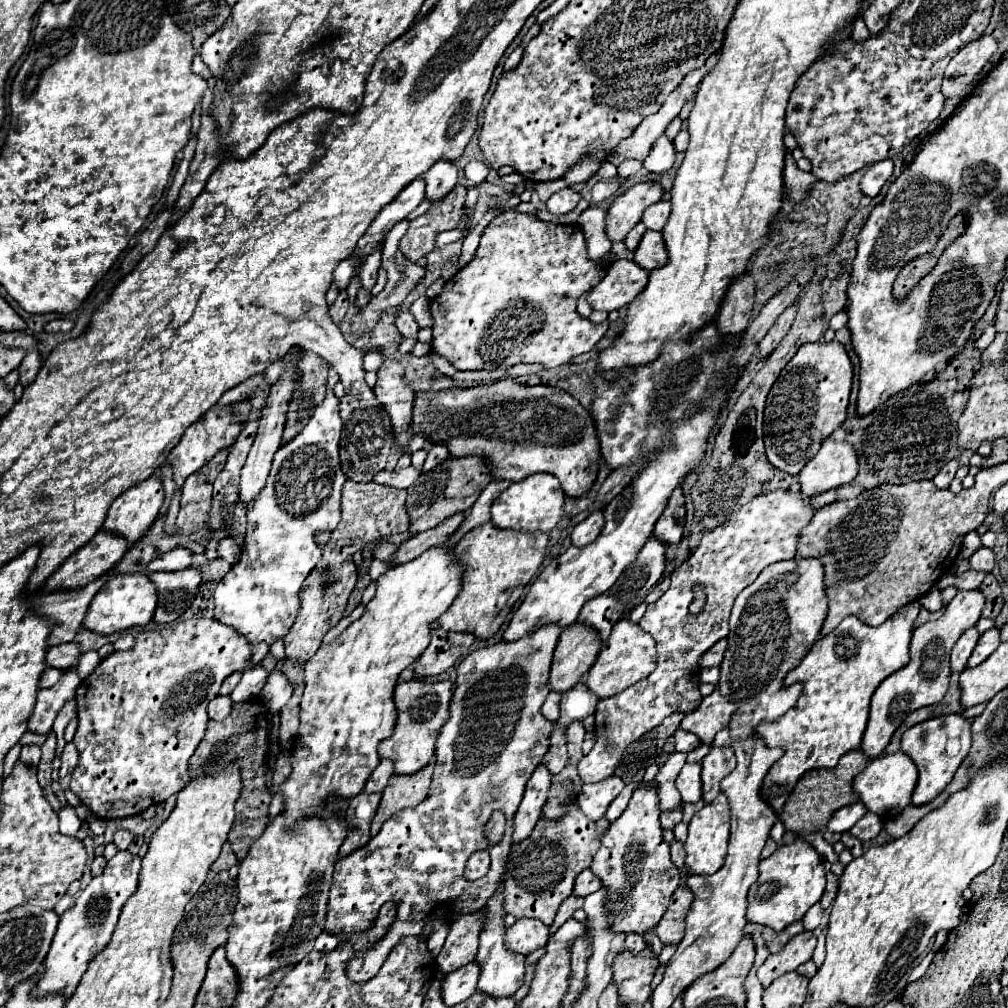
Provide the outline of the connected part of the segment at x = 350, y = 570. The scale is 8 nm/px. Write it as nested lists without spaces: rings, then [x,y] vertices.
[[[347,480],[343,486],[343,498],[341,498],[341,522],[333,530],[331,540],[323,548],[323,556],[317,562],[317,566],[311,570],[311,574],[303,582],[301,590],[301,608],[299,616],[285,636],[285,654],[287,658],[293,658],[301,664],[305,664],[321,646],[323,636],[327,630],[337,626],[345,618],[345,606],[349,600],[349,594],[353,592],[357,584],[357,570],[353,564],[353,554],[363,550],[369,542],[401,534],[409,528],[409,516],[405,510],[405,490],[389,488],[381,484],[359,484],[353,480]]]

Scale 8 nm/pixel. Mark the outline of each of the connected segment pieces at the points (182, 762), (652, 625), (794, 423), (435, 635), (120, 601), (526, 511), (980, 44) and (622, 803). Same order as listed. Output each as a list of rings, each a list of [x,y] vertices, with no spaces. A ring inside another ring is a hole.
[[[195,618],[153,632],[139,632],[135,648],[129,652],[113,652],[77,690],[79,728],[73,744],[79,750],[79,764],[71,778],[71,792],[101,820],[137,816],[149,806],[163,804],[171,794],[185,788],[189,778],[189,758],[205,734],[209,722],[207,704],[217,696],[221,682],[235,670],[247,670],[251,644],[231,626],[217,620]],[[111,672],[113,680],[105,674]]]
[[[771,490],[765,494],[755,496],[751,502],[743,504],[731,520],[719,524],[715,530],[711,530],[709,534],[705,534],[697,546],[697,550],[671,574],[671,586],[669,590],[653,604],[647,606],[645,616],[641,618],[639,626],[651,634],[657,642],[657,668],[655,672],[637,682],[635,686],[627,688],[625,692],[617,694],[615,698],[605,698],[599,700],[597,710],[595,710],[595,746],[593,750],[579,762],[579,774],[583,778],[583,782],[599,782],[605,780],[613,774],[617,762],[621,760],[625,748],[639,740],[643,734],[647,734],[649,730],[653,730],[655,726],[659,726],[663,722],[663,718],[667,718],[669,714],[675,712],[683,712],[683,714],[691,714],[693,710],[699,708],[701,704],[701,692],[699,692],[699,658],[721,638],[727,638],[729,634],[729,614],[733,608],[733,602],[737,598],[737,594],[749,586],[751,582],[757,580],[757,576],[775,560],[793,560],[795,552],[797,552],[797,540],[799,540],[799,532],[803,526],[807,526],[807,522],[811,522],[815,514],[815,508],[811,504],[811,498],[805,498],[799,490]],[[699,582],[705,586],[707,592],[707,604],[703,614],[693,616],[689,612],[689,604],[693,600],[693,584]]]
[[[839,342],[803,344],[799,352],[773,384],[765,408],[765,450],[769,462],[797,476],[803,466],[819,452],[825,438],[847,418],[847,404],[853,382],[853,364]]]
[[[435,628],[431,632],[431,644],[419,656],[419,666],[415,670],[417,678],[433,678],[447,672],[463,654],[467,654],[473,644],[473,634],[463,632],[447,632],[443,628]]]
[[[117,574],[109,578],[99,594],[91,600],[91,606],[83,618],[83,626],[97,634],[115,634],[133,626],[145,626],[153,620],[157,606],[157,590],[147,574]]]
[[[531,474],[525,480],[513,482],[491,506],[491,520],[497,528],[527,530],[527,532],[551,532],[563,516],[565,492],[559,480],[551,474]]]
[[[981,36],[979,40],[959,50],[945,70],[943,88],[941,88],[943,94],[949,98],[949,96],[955,96],[967,90],[967,86],[975,80],[975,76],[991,60],[995,50],[997,50],[997,42],[991,36]]]
[[[627,784],[627,786],[621,790],[621,794],[611,802],[611,808],[609,808],[607,814],[605,814],[609,822],[615,822],[615,820],[623,814],[623,810],[625,810],[627,804],[629,804],[629,798],[631,798],[633,790],[635,790],[635,786],[633,786],[633,784]]]

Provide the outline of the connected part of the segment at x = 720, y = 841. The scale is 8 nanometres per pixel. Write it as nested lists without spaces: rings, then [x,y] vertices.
[[[719,794],[711,804],[707,804],[703,810],[699,810],[693,820],[689,822],[689,836],[685,842],[687,858],[685,866],[689,874],[709,876],[717,872],[727,856],[727,842],[729,842],[729,804],[723,794]]]

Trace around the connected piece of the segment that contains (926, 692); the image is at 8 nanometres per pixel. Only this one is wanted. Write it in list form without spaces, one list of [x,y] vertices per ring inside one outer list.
[[[959,590],[957,596],[951,600],[951,604],[945,608],[945,612],[937,620],[925,622],[913,632],[911,648],[909,648],[911,662],[899,672],[891,674],[887,680],[883,680],[871,698],[869,724],[861,740],[861,750],[863,754],[867,754],[869,760],[883,754],[883,750],[891,742],[893,732],[901,726],[903,718],[907,718],[917,708],[931,706],[943,700],[949,688],[949,676],[951,676],[949,652],[953,644],[959,640],[959,636],[963,634],[963,630],[977,624],[977,620],[981,618],[983,606],[985,606],[985,596],[979,590],[969,590],[969,592]]]

